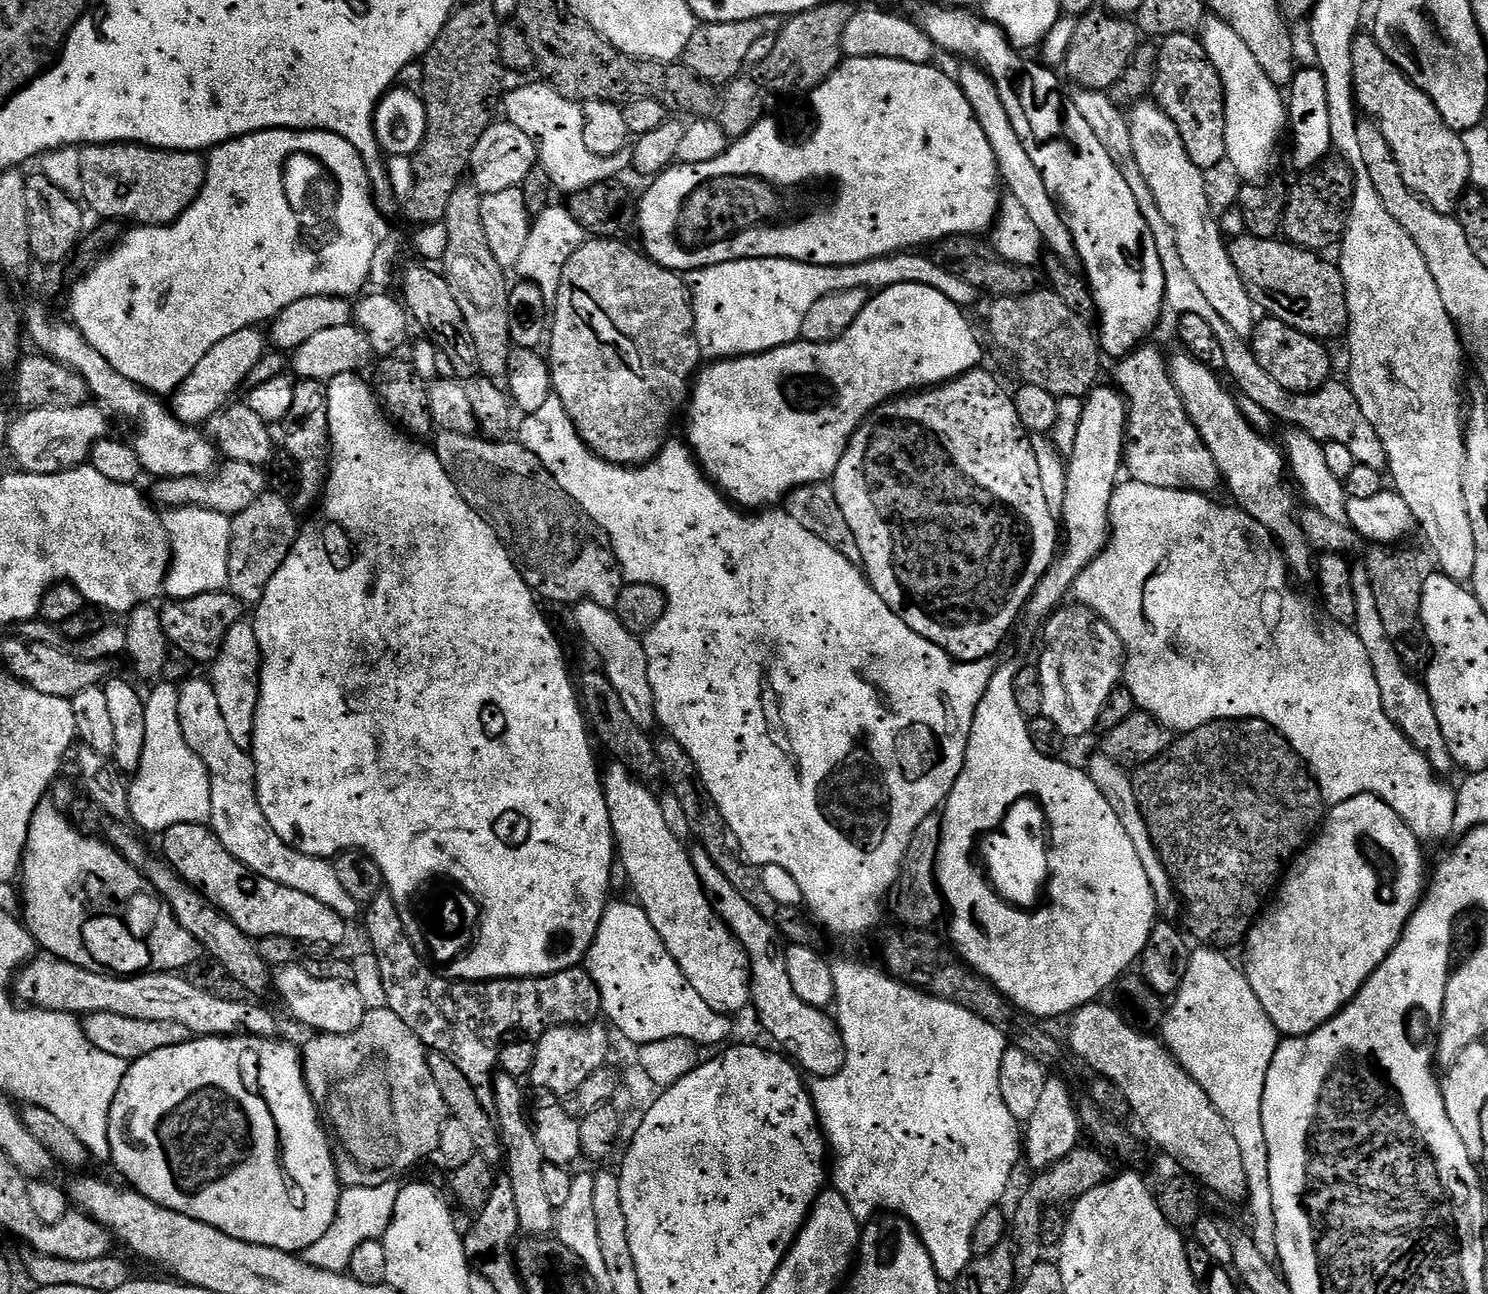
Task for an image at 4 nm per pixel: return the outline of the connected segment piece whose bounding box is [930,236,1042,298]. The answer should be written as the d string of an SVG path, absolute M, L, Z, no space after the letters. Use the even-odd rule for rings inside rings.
M947 236L944 240L937 240L931 245L930 257L938 266L944 267L950 274L958 275L971 286L989 297L1027 296L1029 292L1037 291L1042 284L1042 272L1039 267L1016 265L1012 261L1001 258L991 243L982 241L976 236Z

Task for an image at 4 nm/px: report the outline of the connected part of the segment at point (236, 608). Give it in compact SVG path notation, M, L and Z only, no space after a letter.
M227 590L198 594L185 600L168 600L165 605L165 608L159 609L159 614L169 645L204 666L211 665L212 661L218 658L218 650L222 650L226 634L230 634L232 626L245 619L246 612L246 605Z

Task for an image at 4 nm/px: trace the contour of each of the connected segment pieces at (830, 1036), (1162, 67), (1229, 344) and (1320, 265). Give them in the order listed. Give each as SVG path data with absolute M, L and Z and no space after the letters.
M693 843L690 848L690 855L694 870L704 887L706 898L714 906L716 913L728 923L728 929L738 938L738 942L742 942L742 946L748 951L750 966L752 967L752 998L750 1004L753 1009L756 1007L756 1012L760 1015L761 1026L781 1044L779 1047L809 1077L838 1074L838 1070L842 1070L842 1066L846 1062L844 1039L840 1029L836 1027L835 1019L825 1009L810 1006L806 1002L802 1002L802 998L798 998L798 994L794 994L794 982L790 982L790 970L786 966L786 941L784 937L781 936L772 921L766 919L758 910L754 910L754 906L750 906L750 902L746 902L746 898L742 898L742 894L738 894L738 890L734 890L734 886L727 880L726 874L722 874L722 870L718 870L714 858L710 858L710 854L706 854L706 850L701 844Z
M1174 34L1165 36L1159 41L1156 54L1156 80L1152 83L1155 103L1167 114L1170 122L1178 126L1178 134L1182 134L1182 146L1186 146L1186 154L1190 154L1190 162L1194 166L1211 170L1226 160L1226 106L1224 105L1224 87L1218 70L1208 60L1203 44L1195 35Z
M1080 88L1077 93L1072 96L1074 106L1078 106L1082 118L1086 118L1090 130L1094 130L1094 134L1098 138L1098 142L1102 142L1106 154L1110 154L1110 158L1114 158L1114 166L1118 166L1118 170L1122 174L1122 178L1126 178L1130 190L1134 190L1134 198L1138 198L1138 210L1142 210L1142 218L1146 218L1146 226L1150 226L1150 234L1154 234L1154 242L1158 246L1158 259L1162 261L1162 274L1166 278L1166 286L1164 287L1165 305L1169 309L1173 308L1173 313L1190 314L1193 312L1198 314L1198 318L1206 318L1206 322L1210 322L1210 326L1218 338L1218 346L1222 346L1222 355L1226 358L1223 371L1228 372L1229 378L1240 387L1241 393L1239 392L1239 395L1243 399L1262 406L1262 410L1266 410L1269 417L1276 419L1277 416L1278 419L1285 420L1285 425L1291 426L1293 429L1300 429L1324 444L1338 442L1342 446L1346 446L1346 450L1350 450L1350 454L1354 454L1358 464L1370 466L1370 470L1378 470L1383 473L1387 469L1388 459L1386 458L1386 450L1382 446L1382 438L1378 438L1378 430L1374 430L1374 426L1370 426L1366 414L1362 414L1362 406L1358 406L1358 398L1354 398L1352 389L1348 387L1347 383L1335 384L1335 382L1329 382L1323 384L1317 392L1303 394L1287 392L1285 388L1278 386L1278 382L1274 382L1270 378L1270 374L1266 374L1266 370L1262 370L1258 358L1251 350L1249 341L1238 334L1234 334L1234 330L1230 330L1228 323L1218 315L1218 310L1214 310L1214 306L1210 306L1210 301L1202 295L1201 288L1194 283L1194 278L1186 271L1186 266L1182 262L1182 253L1179 252L1178 242L1174 238L1174 226L1170 226L1170 222L1166 222L1166 217L1162 214L1162 210L1158 208L1158 202L1154 200L1154 194L1150 194L1150 186L1146 186L1146 178L1142 178L1142 170L1138 170L1138 162L1134 158L1134 145L1130 142L1128 116L1125 113L1120 113L1123 112L1121 105L1114 103L1108 92Z
M1245 234L1231 237L1228 253L1238 278L1242 278L1242 286L1246 286L1246 294L1250 294L1261 313L1321 342L1345 335L1348 303L1344 279L1339 267L1323 260L1319 251L1297 248L1280 238L1267 240Z

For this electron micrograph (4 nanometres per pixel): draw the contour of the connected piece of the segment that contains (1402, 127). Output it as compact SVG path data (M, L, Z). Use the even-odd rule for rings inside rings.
M1357 35L1352 47L1354 64L1354 90L1359 111L1371 118L1378 125L1382 138L1390 142L1390 150L1402 170L1402 178L1414 195L1427 202L1434 210L1447 216L1455 213L1460 199L1470 188L1470 158L1466 155L1466 146L1462 146L1461 133L1454 132L1438 114L1434 102L1418 85L1409 80L1408 75L1386 58L1384 51L1378 46L1375 35Z

